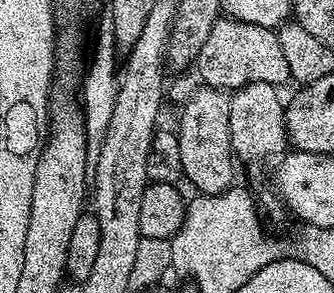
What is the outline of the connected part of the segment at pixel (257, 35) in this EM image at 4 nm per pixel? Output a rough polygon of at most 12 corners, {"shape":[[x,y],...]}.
{"shape":[[218,18],[195,63],[226,92],[290,81],[277,30]]}

